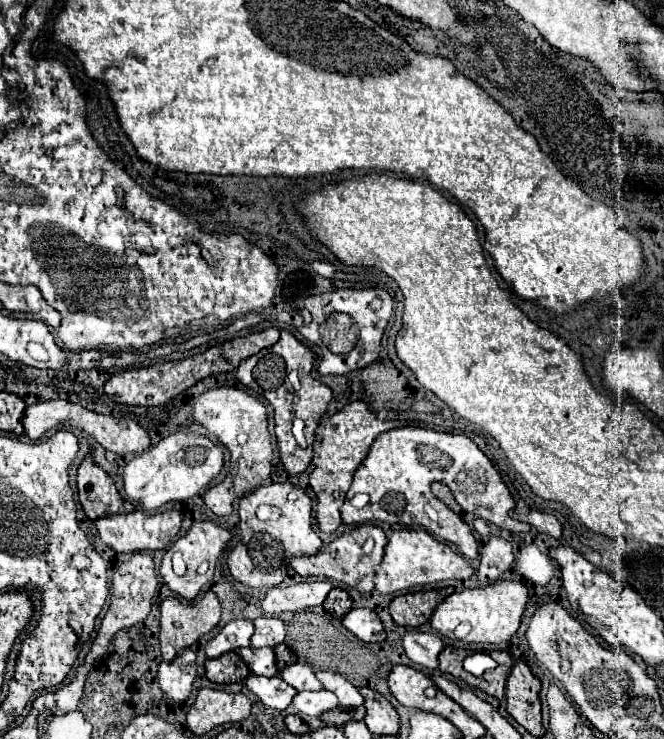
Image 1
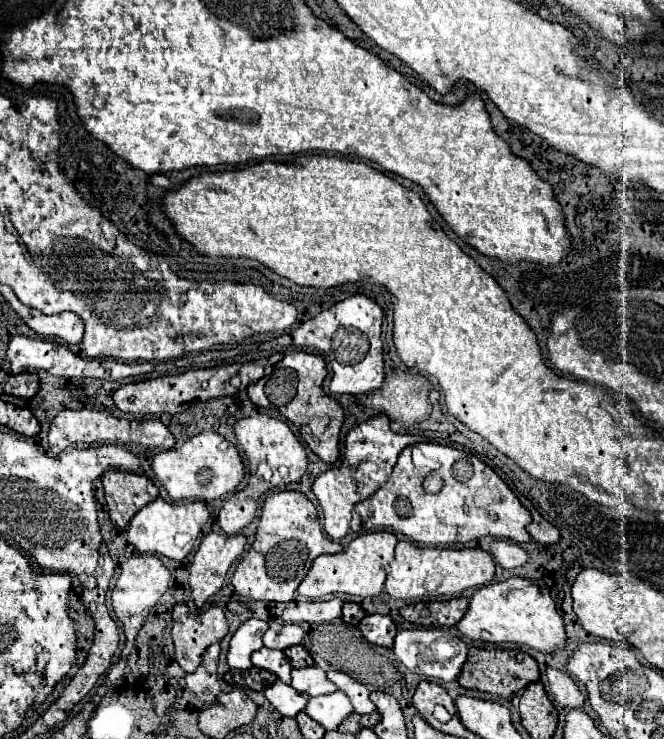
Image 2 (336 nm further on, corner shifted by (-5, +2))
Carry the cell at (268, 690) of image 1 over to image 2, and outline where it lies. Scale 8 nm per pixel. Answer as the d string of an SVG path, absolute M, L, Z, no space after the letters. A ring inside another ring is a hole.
M279 679L273 685L265 687L263 695L269 699L269 703L281 715L287 715L287 717L295 717L299 711L305 709L305 705L309 701L309 695L295 691L291 685L287 685L287 683L279 681Z

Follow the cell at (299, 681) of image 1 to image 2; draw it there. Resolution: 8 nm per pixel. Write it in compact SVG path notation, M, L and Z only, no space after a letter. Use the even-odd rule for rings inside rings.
M311 665L311 667L303 667L303 669L293 669L291 673L293 681L291 685L299 691L299 693L307 693L311 697L317 697L317 695L327 695L327 693L333 693L337 687L325 677L325 671L317 665Z

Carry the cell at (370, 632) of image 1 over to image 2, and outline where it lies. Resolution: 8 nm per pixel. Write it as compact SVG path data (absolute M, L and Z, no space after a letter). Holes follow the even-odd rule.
M365 615L363 621L359 623L359 629L363 633L363 637L369 641L369 643L375 643L375 645L381 645L381 647L393 647L393 639L395 639L395 633L397 633L397 627L395 623L391 621L391 617L387 615Z

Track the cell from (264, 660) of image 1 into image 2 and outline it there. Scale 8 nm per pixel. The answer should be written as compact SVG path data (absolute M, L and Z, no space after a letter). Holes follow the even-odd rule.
M263 647L251 655L251 661L255 667L277 675L281 681L285 681L285 683L291 681L291 663L283 651Z

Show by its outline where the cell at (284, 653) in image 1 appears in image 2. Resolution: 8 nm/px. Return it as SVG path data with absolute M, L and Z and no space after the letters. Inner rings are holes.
M295 645L295 647L287 647L285 655L289 657L293 667L309 667L313 665L313 659L309 655L309 651L303 645Z

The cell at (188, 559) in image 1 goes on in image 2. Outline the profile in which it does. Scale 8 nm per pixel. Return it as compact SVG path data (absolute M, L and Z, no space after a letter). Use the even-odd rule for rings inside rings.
M211 531L203 537L189 567L189 585L197 607L221 589L227 569L245 549L245 535L225 535Z

